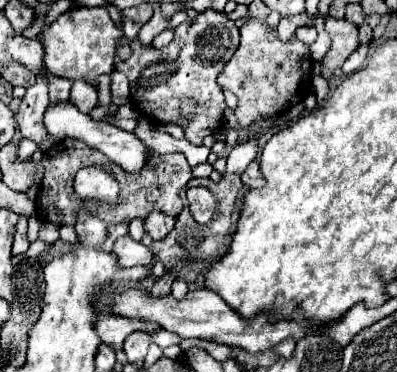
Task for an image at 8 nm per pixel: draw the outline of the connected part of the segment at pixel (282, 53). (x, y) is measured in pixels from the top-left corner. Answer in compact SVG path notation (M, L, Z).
M247 20L241 28L241 44L237 52L231 56L231 60L225 64L225 68L219 74L219 84L227 90L231 90L237 96L237 108L235 116L237 122L243 126L249 126L259 116L265 114L281 114L287 108L301 102L311 82L311 60L309 60L309 48L293 38L293 42L281 42L277 38L277 32L269 30L267 24L257 20Z

